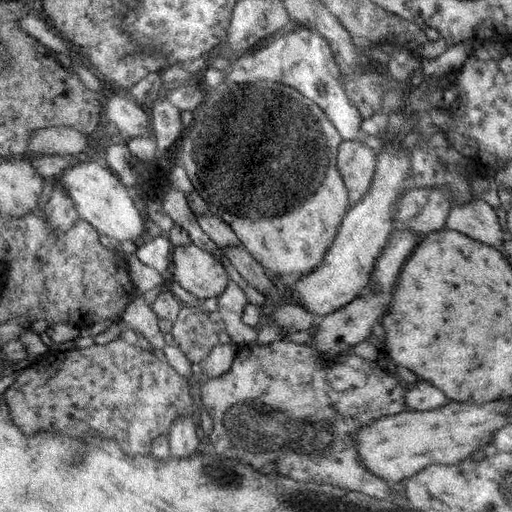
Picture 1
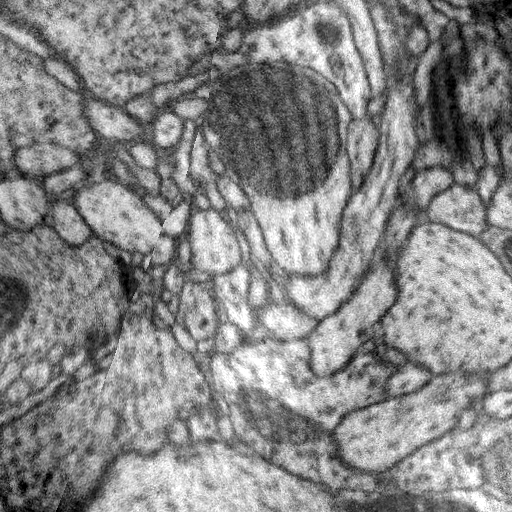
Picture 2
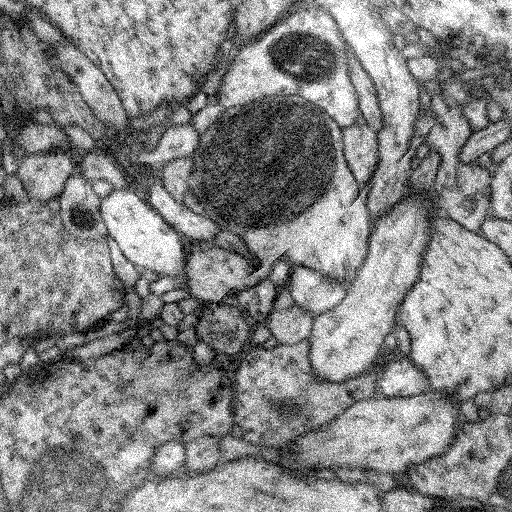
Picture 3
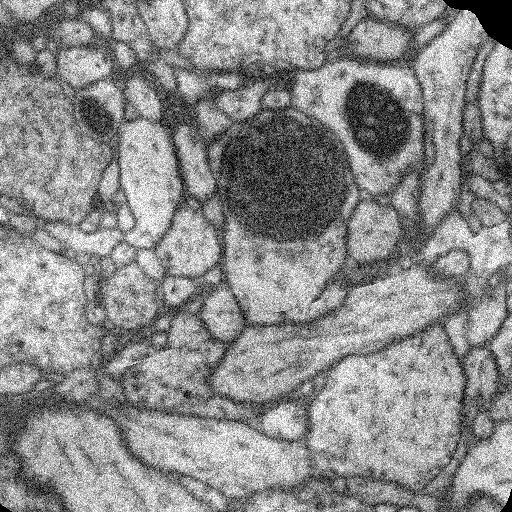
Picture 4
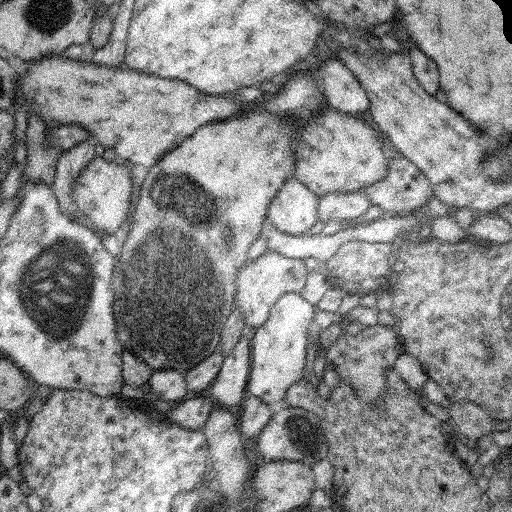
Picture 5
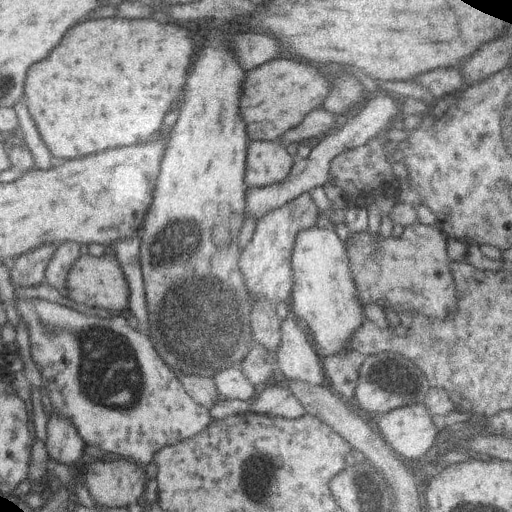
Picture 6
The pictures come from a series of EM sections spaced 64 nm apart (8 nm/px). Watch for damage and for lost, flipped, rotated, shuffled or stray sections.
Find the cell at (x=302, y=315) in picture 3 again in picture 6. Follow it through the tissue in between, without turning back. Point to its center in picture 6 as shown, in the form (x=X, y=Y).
(x=319, y=120)

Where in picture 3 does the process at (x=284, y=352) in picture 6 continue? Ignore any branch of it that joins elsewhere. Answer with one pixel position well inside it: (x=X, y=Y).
(x=197, y=227)

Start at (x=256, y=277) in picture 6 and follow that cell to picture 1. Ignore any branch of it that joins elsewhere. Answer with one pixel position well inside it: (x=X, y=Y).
(x=199, y=273)

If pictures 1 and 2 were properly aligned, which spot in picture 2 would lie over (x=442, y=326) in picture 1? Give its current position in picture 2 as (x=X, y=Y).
(x=430, y=305)

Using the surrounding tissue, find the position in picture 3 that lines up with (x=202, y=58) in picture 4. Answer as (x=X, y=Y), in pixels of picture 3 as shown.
(x=135, y=110)

